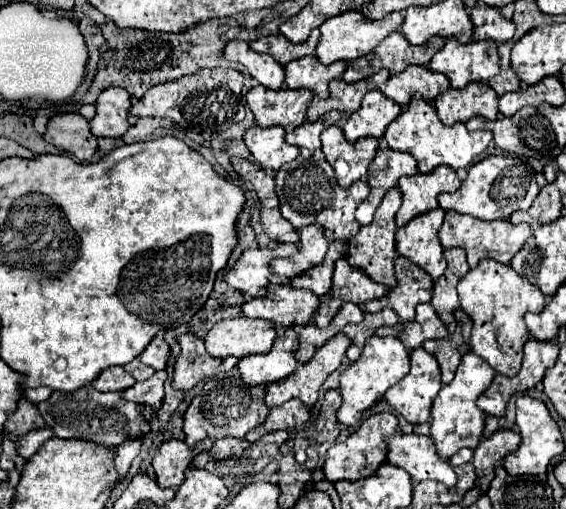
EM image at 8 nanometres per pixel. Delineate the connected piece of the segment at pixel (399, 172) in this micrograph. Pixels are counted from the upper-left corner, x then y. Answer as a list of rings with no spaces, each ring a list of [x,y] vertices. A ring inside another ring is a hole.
[[[379,149],[375,159],[369,165],[369,197],[357,207],[357,221],[361,225],[369,225],[373,221],[373,213],[379,207],[387,189],[397,187],[397,181],[403,175],[415,175],[417,161],[409,153],[399,153],[393,149]]]

